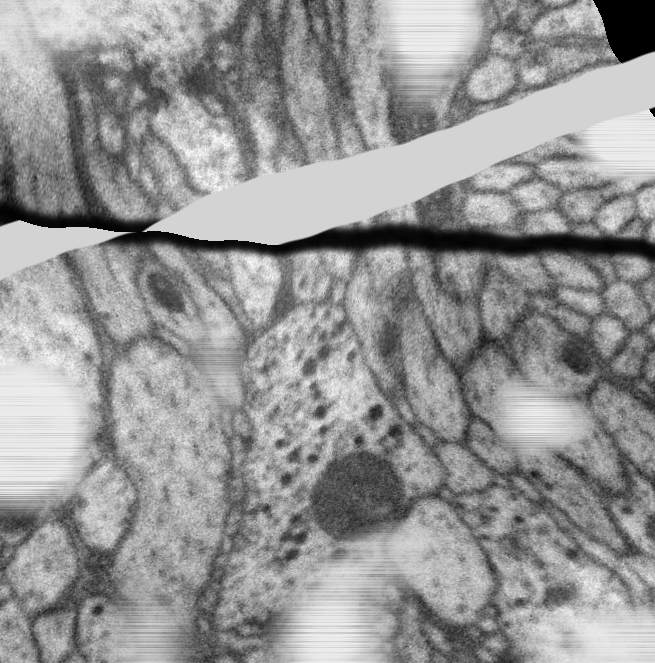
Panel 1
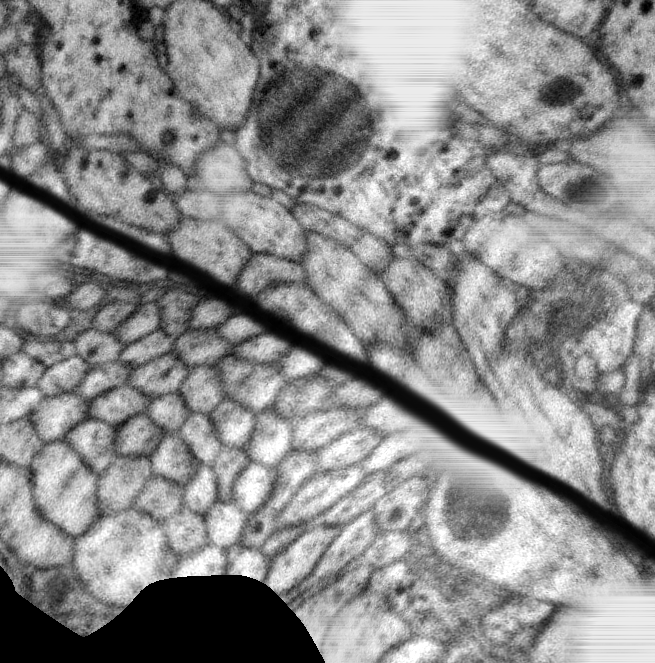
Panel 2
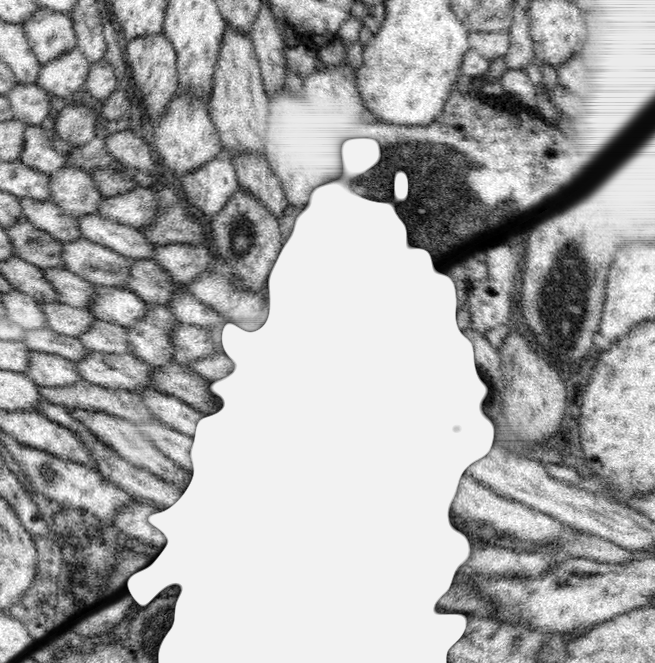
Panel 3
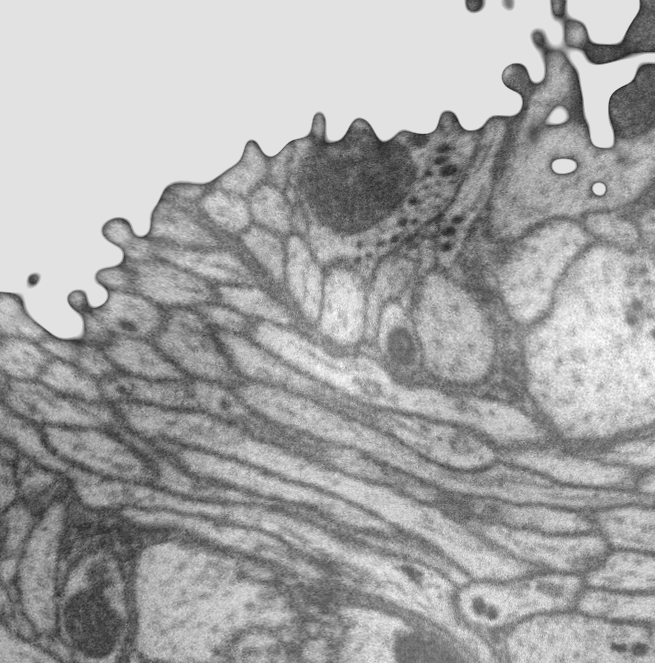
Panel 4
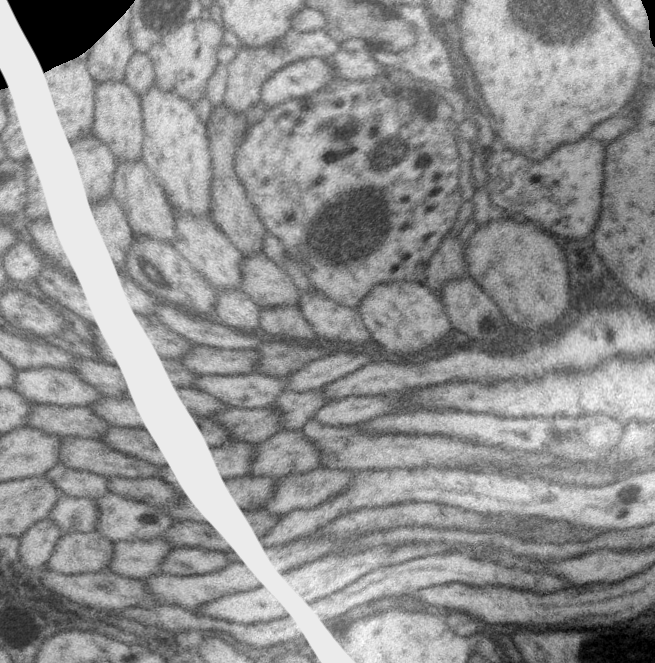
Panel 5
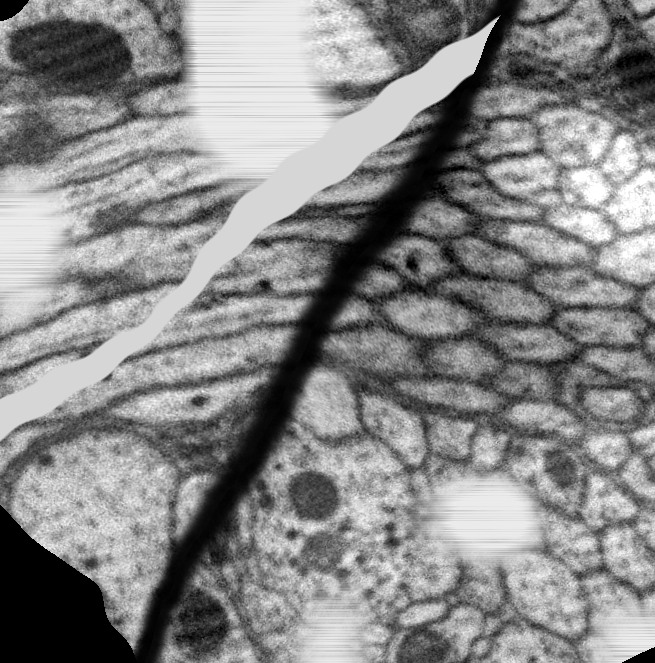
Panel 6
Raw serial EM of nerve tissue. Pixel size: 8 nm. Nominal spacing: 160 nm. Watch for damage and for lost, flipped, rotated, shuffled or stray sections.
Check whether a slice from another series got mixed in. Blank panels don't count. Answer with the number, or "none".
none

